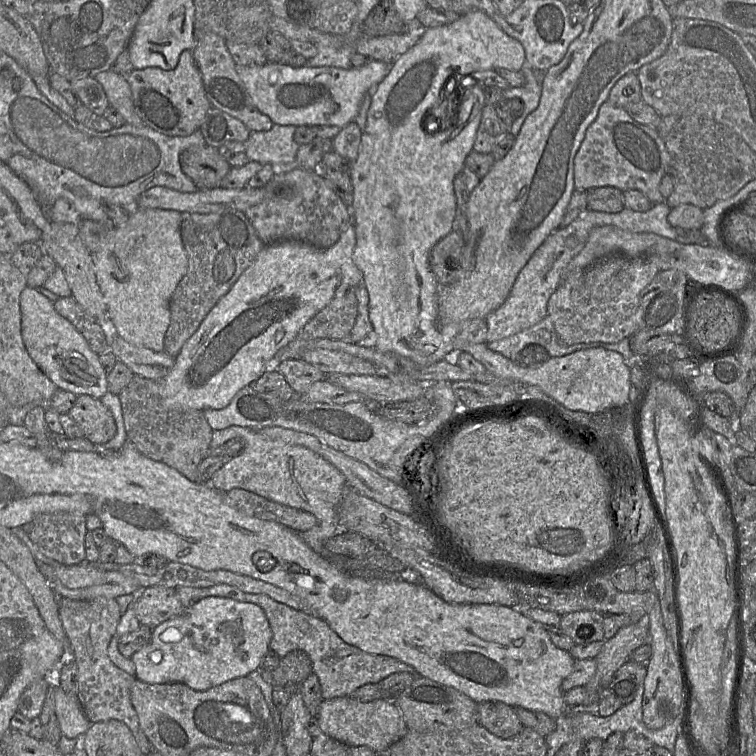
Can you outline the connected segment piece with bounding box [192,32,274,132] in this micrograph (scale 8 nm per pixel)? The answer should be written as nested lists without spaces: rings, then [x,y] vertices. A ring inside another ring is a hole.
[[[208,32],[196,41],[192,54],[201,73],[205,94],[211,107],[215,107],[237,118],[251,132],[268,131],[271,129],[274,123],[253,104],[237,73],[236,64],[226,47],[224,38],[213,32]]]

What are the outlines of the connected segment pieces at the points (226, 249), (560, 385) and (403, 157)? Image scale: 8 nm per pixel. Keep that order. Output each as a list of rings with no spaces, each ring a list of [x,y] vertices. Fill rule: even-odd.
[[[231,208],[208,214],[181,213],[181,239],[188,256],[188,268],[170,300],[170,323],[164,338],[164,351],[174,358],[209,311],[230,290],[264,246],[245,213]]]
[[[486,343],[469,344],[464,351],[469,352],[476,360],[482,363],[487,371],[502,379],[502,381],[514,381],[525,385],[540,388],[547,396],[572,411],[586,413],[598,413],[612,408],[619,408],[629,401],[631,389],[630,363],[617,352],[605,350],[603,348],[590,348],[575,351],[562,357],[549,358],[540,365],[523,366],[517,362],[504,357],[502,354],[494,352],[488,348]]]
[[[471,9],[462,14],[460,18],[450,24],[427,28],[419,41],[404,54],[399,56],[392,64],[389,73],[375,87],[371,96],[371,103],[367,113],[366,126],[362,132],[361,143],[358,156],[354,160],[349,170],[349,175],[353,185],[353,210],[354,221],[352,225],[355,229],[356,244],[352,259],[355,265],[362,272],[362,281],[369,296],[369,320],[373,327],[373,335],[365,345],[374,347],[383,353],[393,353],[406,357],[420,365],[430,365],[441,361],[444,357],[455,350],[452,343],[445,340],[439,330],[438,322],[438,296],[439,283],[429,265],[429,256],[433,246],[457,228],[456,225],[456,199],[453,188],[453,181],[456,175],[465,166],[466,156],[473,150],[477,129],[479,127],[482,110],[485,104],[484,87],[472,79],[472,73],[482,70],[508,69],[521,71],[526,61],[525,50],[522,44],[503,31],[498,24],[483,11]],[[457,79],[457,84],[465,90],[463,101],[458,104],[456,94],[451,90],[446,90],[445,84],[448,80]]]

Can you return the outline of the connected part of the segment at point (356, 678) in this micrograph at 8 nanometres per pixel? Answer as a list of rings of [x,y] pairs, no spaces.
[[[225,584],[205,588],[180,587],[175,589],[184,608],[189,608],[207,597],[229,598],[260,606],[264,610],[272,630],[270,650],[275,652],[279,658],[283,658],[295,650],[306,652],[312,661],[313,674],[319,679],[323,699],[349,696],[363,685],[379,683],[393,673],[408,672],[415,679],[421,677],[413,667],[393,657],[368,654],[347,644],[324,620],[279,603],[265,594],[246,593]]]

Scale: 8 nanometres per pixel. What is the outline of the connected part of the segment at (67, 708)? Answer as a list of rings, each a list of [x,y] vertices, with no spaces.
[[[57,686],[54,700],[61,734],[69,739],[82,737],[90,728],[91,723],[84,713],[77,695],[68,694]]]

